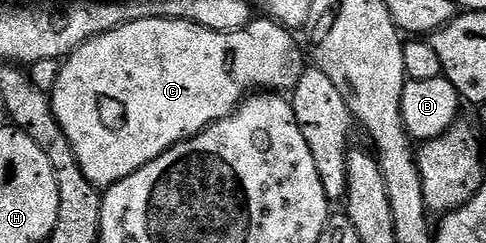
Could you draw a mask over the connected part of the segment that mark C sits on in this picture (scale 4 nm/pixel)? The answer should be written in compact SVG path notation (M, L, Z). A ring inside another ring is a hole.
M142 19L138 23L126 23L126 27L118 27L114 31L103 33L82 43L82 47L78 47L70 56L63 58L58 83L50 94L52 110L62 131L66 131L66 139L70 139L70 147L78 159L78 167L82 167L82 175L86 175L86 179L90 179L90 183L94 183L97 189L101 191L109 189L114 183L134 175L134 171L146 167L146 163L158 159L158 155L165 153L172 145L196 137L212 122L229 117L245 96L253 91L291 91L295 89L298 79L302 79L306 68L306 53L305 50L304 53L300 50L299 43L292 37L295 36L289 30L271 19L253 19L245 29L240 29L236 33L210 31L206 27L198 27L194 23L174 19Z

